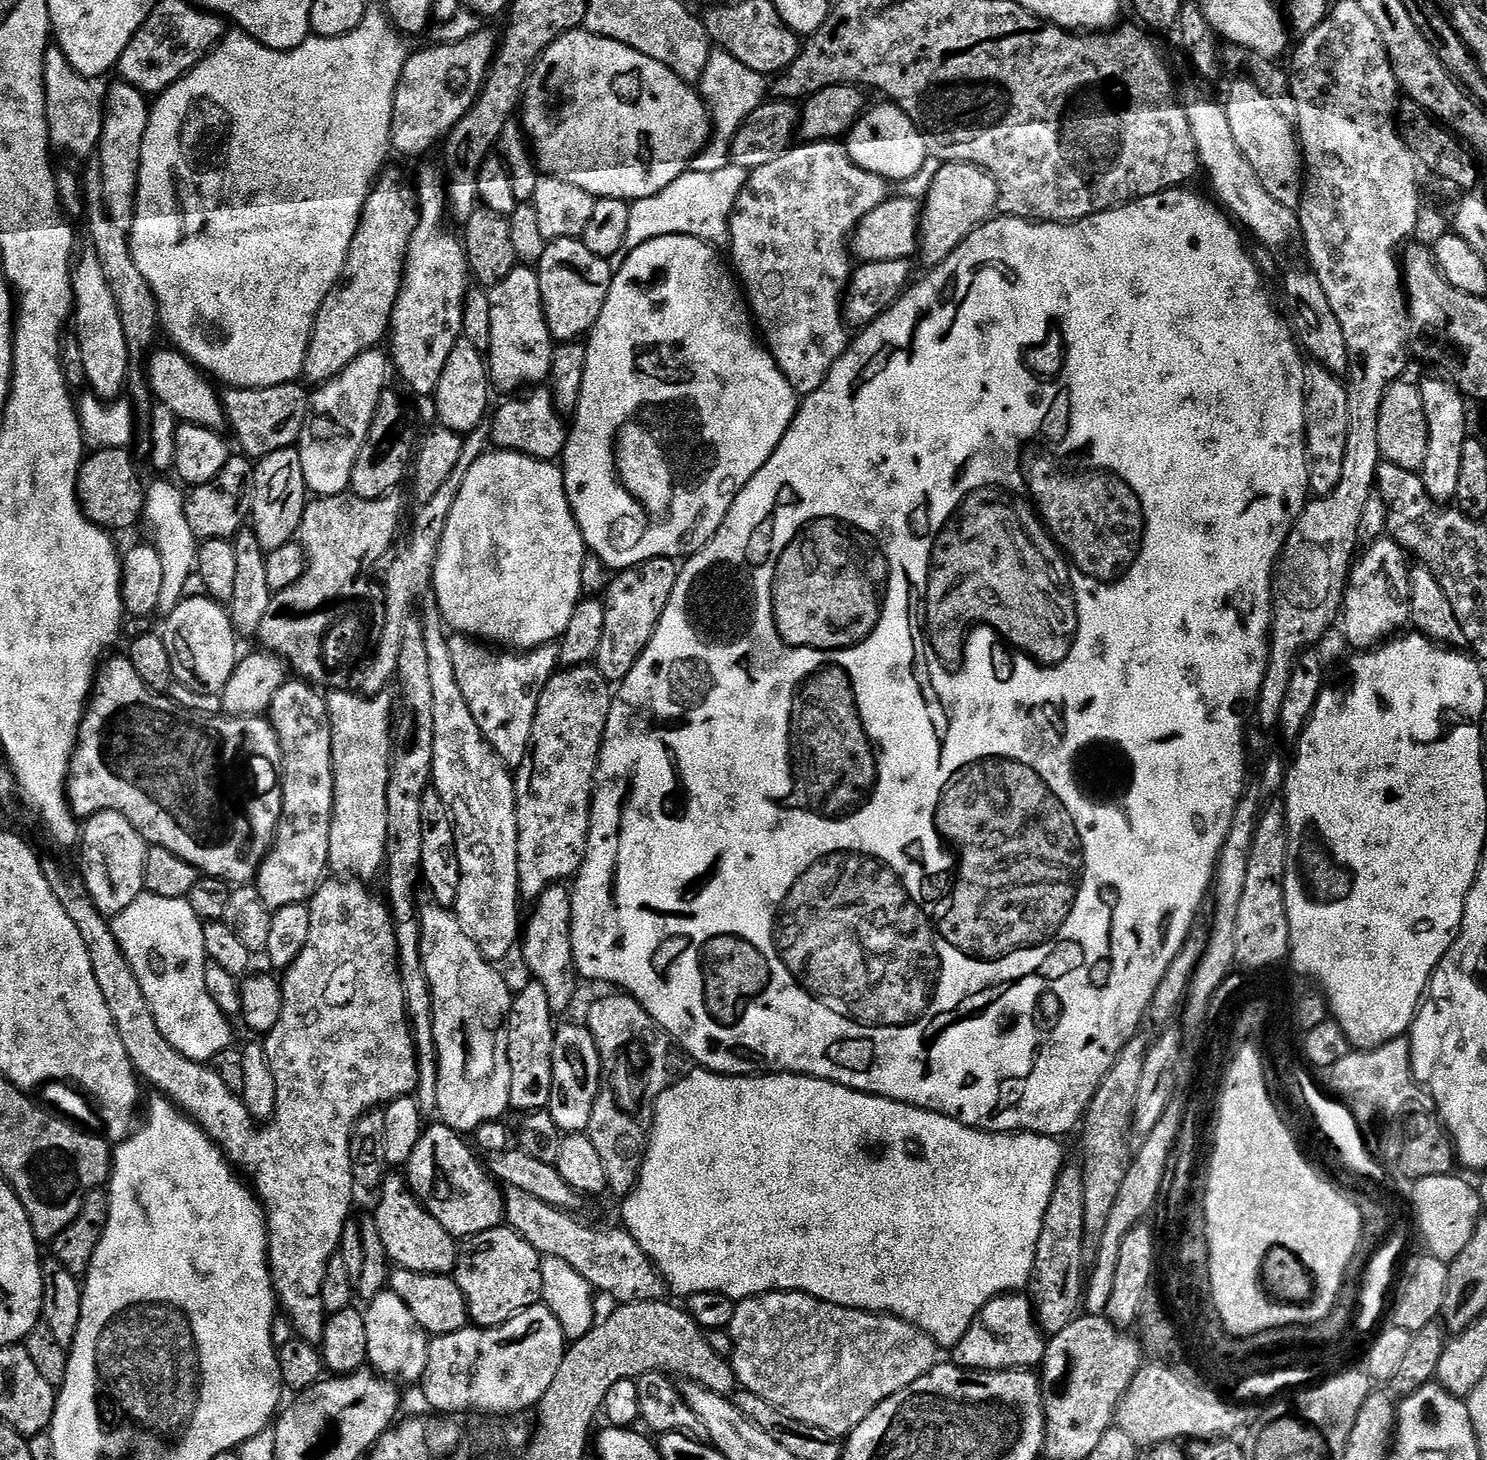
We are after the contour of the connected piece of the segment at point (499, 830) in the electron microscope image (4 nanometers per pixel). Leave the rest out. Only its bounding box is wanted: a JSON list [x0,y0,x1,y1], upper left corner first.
[422,606,522,962]

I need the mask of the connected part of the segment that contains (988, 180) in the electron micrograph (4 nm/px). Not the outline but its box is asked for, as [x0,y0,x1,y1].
[918,160,1000,266]

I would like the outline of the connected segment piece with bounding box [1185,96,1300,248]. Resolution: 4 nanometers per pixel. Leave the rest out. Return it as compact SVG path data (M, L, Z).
M1192 96L1186 100L1185 108L1187 117L1190 118L1191 133L1194 134L1201 167L1203 171L1206 170L1215 192L1213 195L1219 203L1266 247L1282 248L1288 245L1299 231L1299 215L1295 209L1281 204L1266 191L1254 166L1238 146L1225 107L1220 102Z

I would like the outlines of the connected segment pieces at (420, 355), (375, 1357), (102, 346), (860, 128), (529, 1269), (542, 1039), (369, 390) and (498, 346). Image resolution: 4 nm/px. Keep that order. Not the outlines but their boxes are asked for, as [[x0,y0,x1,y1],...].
[[390,167,470,397],[363,1290,429,1381],[72,250,128,402],[846,102,930,182],[454,1228,544,1317],[508,982,557,1114],[298,350,390,496],[486,266,554,394]]

